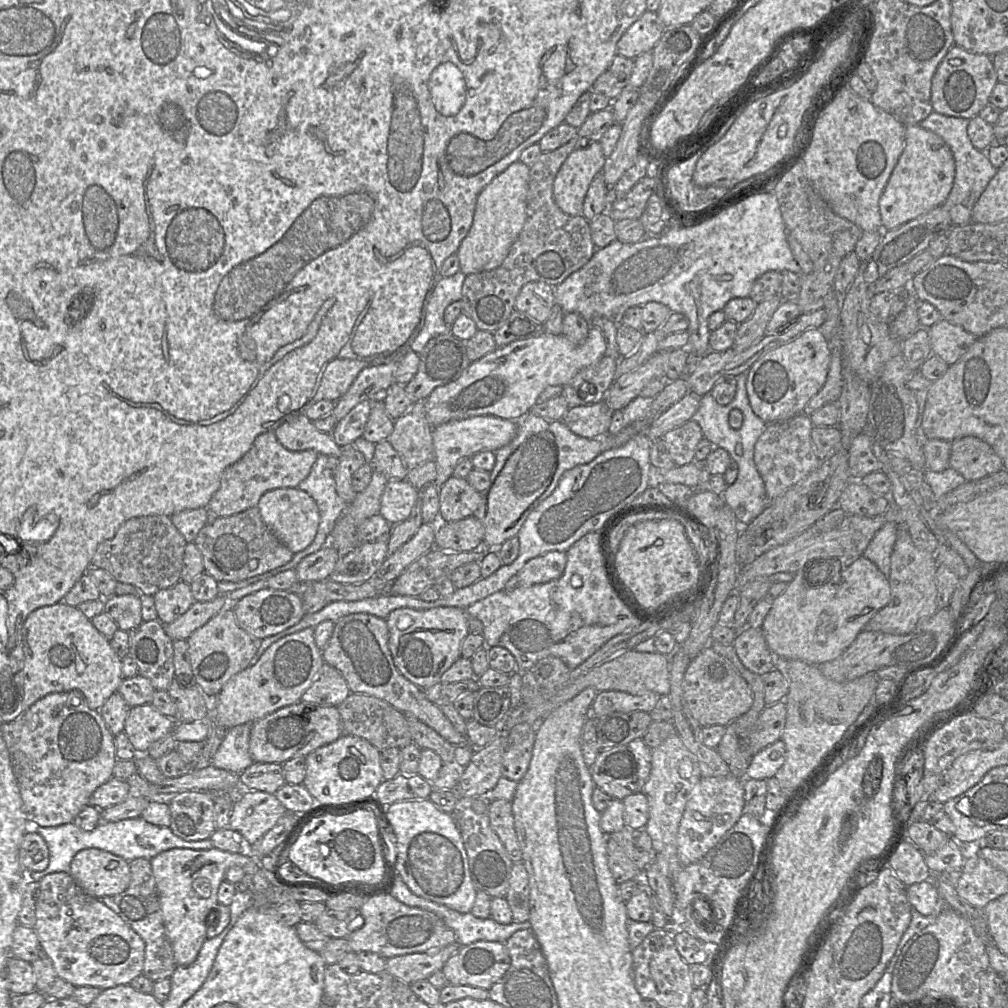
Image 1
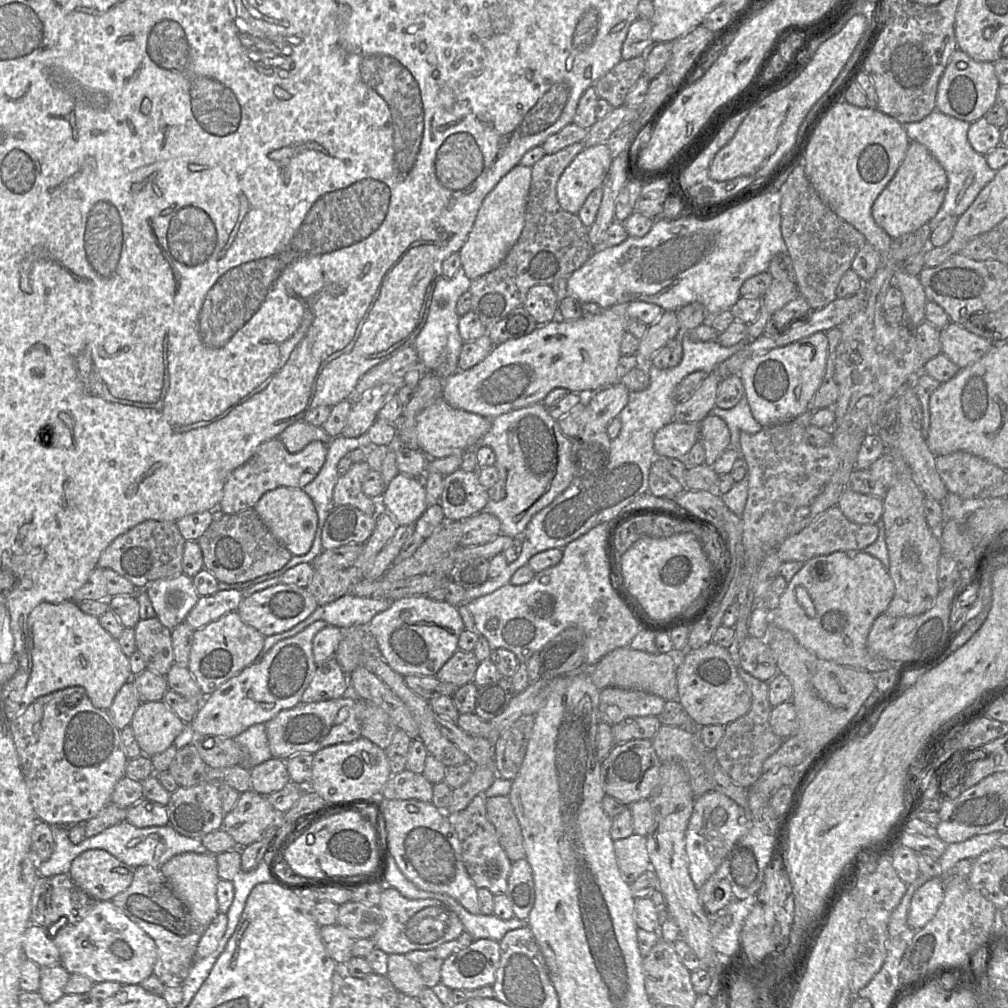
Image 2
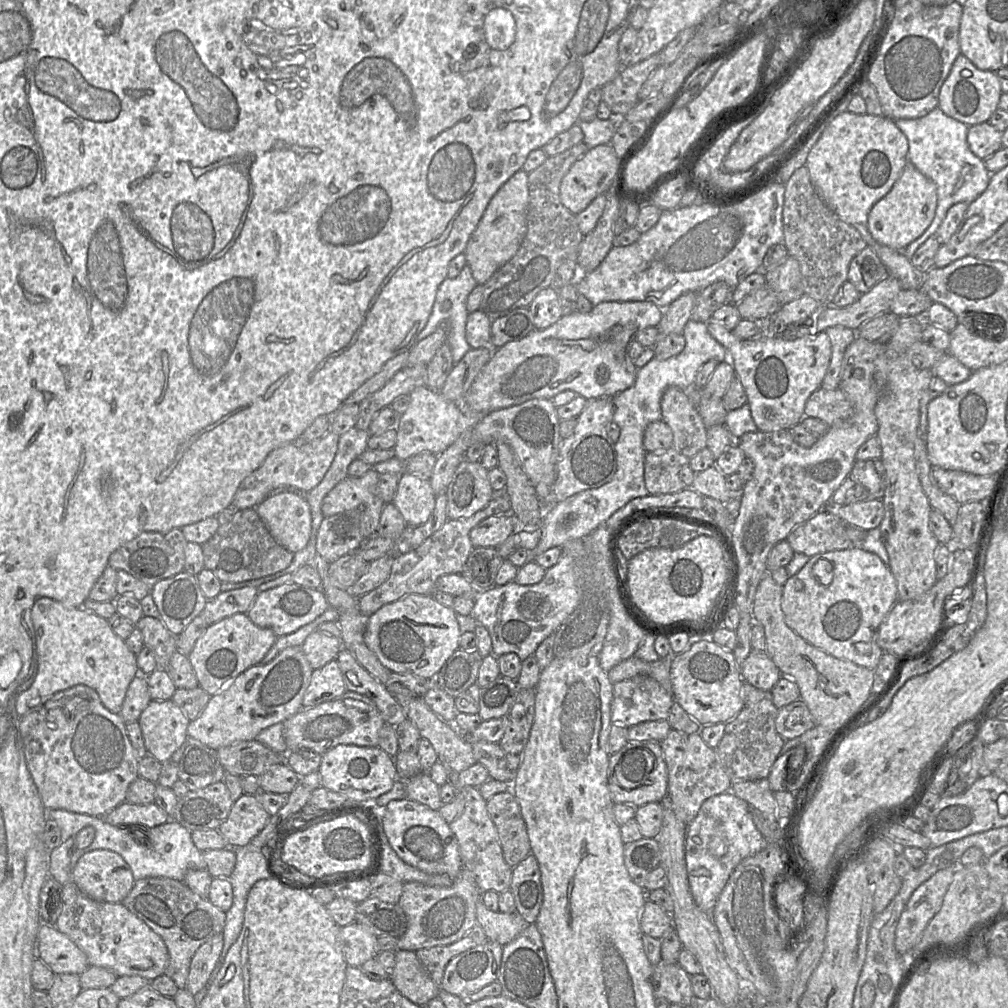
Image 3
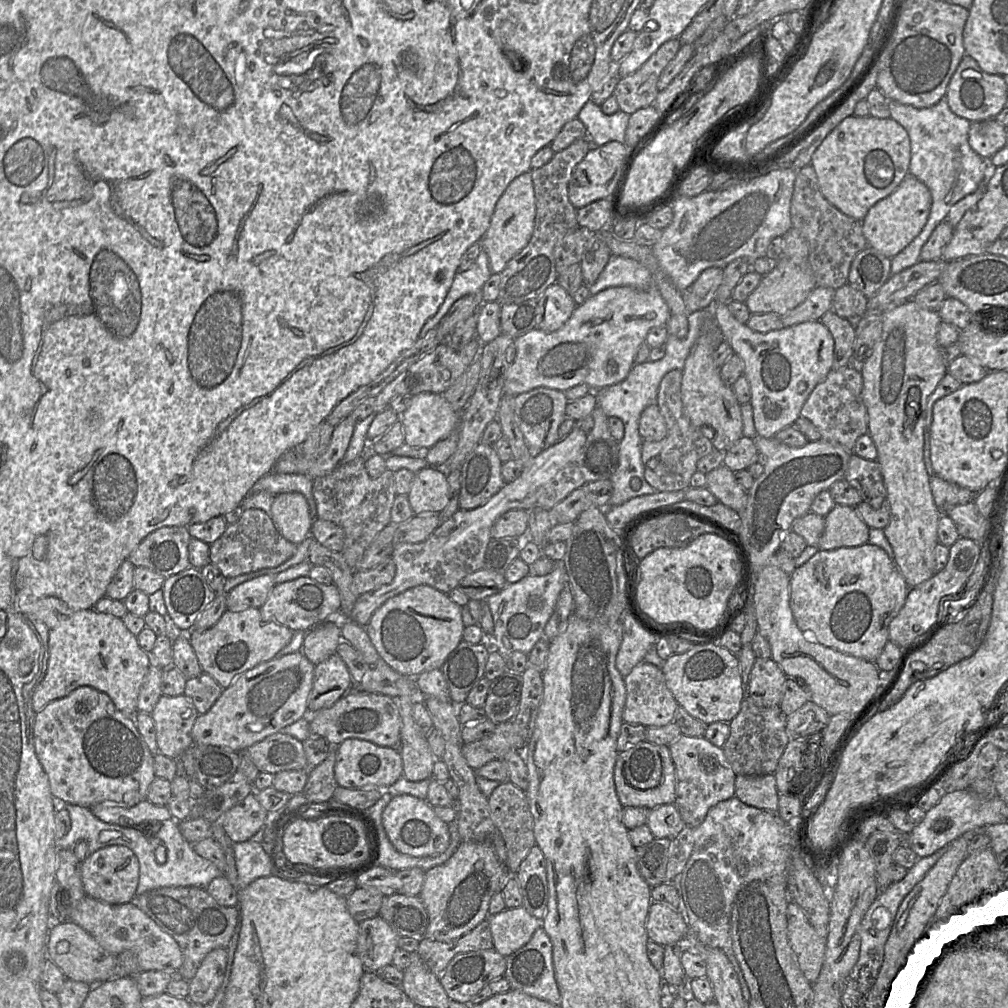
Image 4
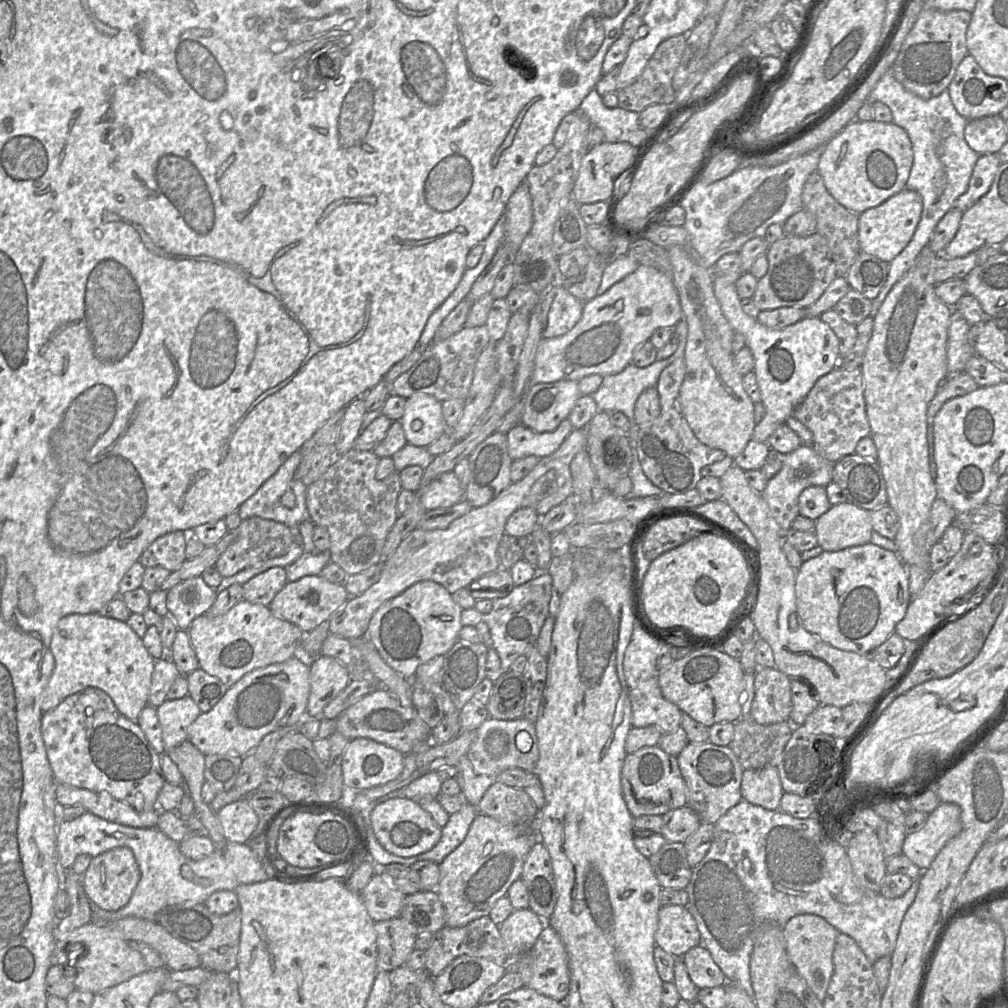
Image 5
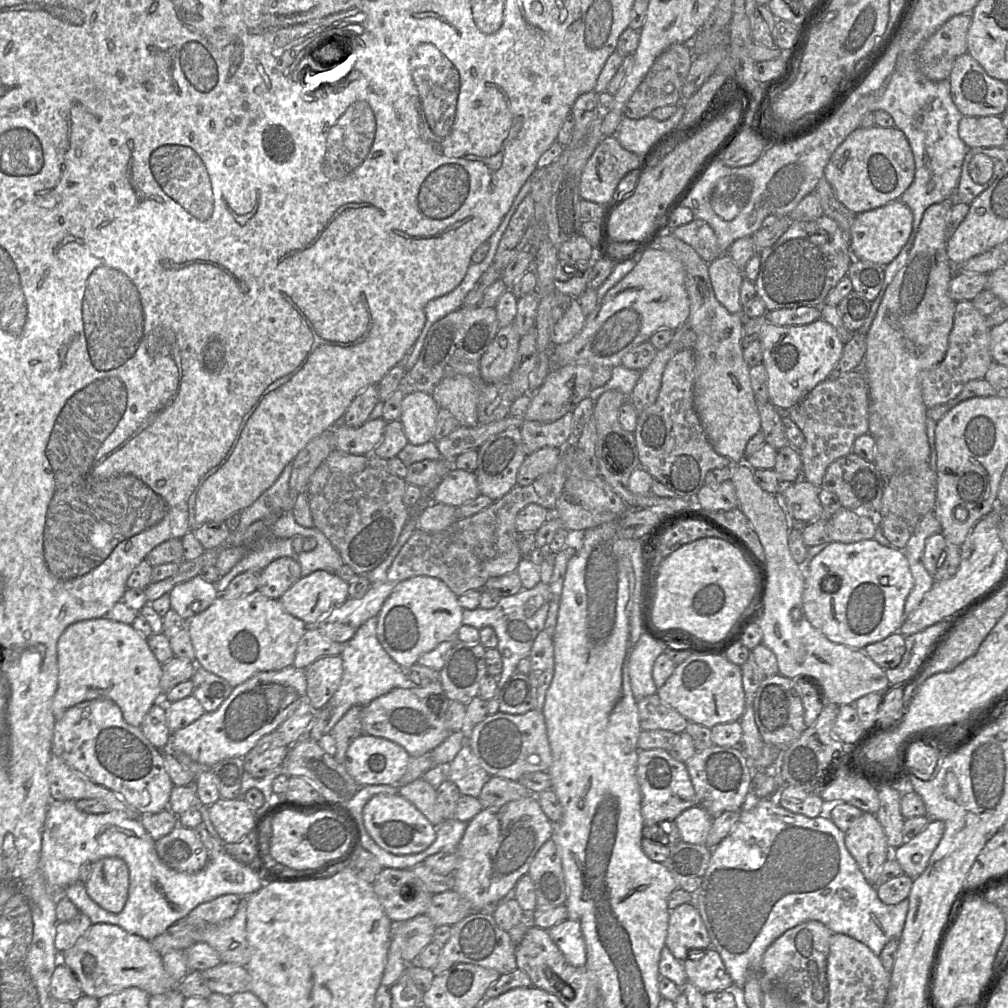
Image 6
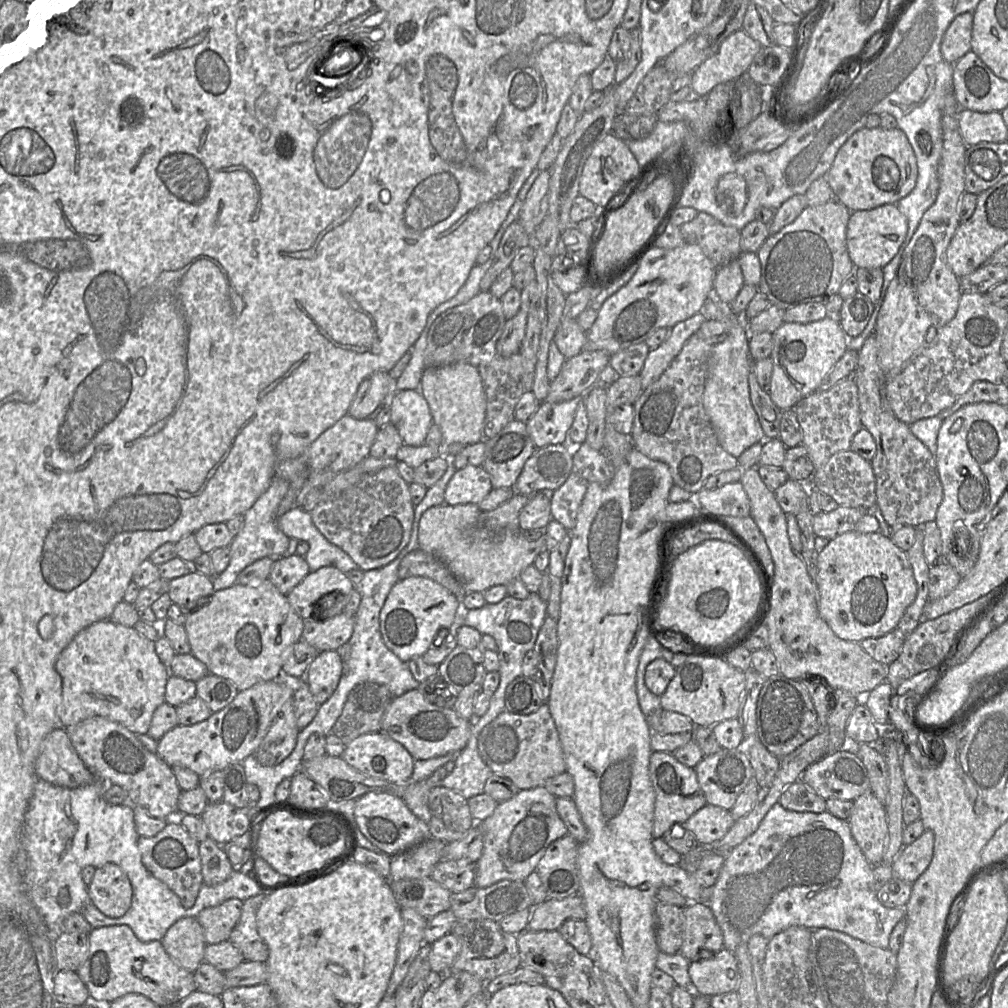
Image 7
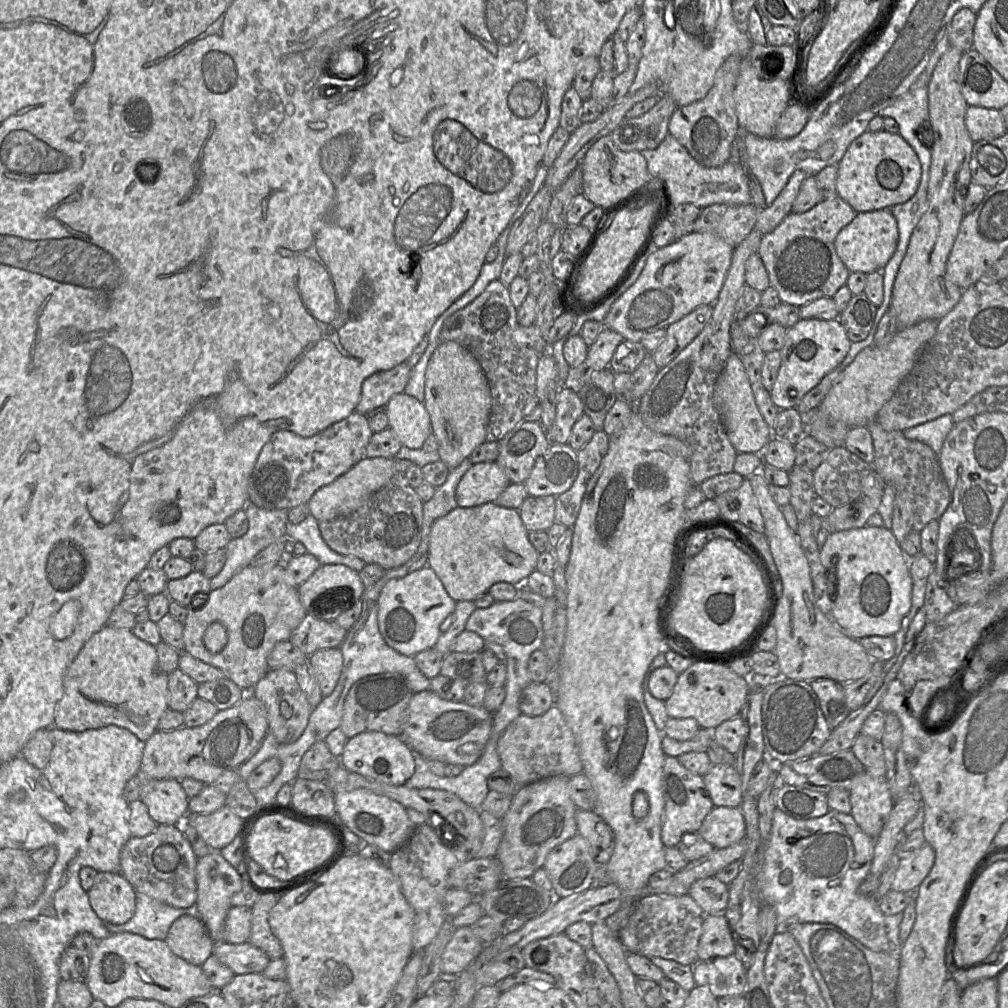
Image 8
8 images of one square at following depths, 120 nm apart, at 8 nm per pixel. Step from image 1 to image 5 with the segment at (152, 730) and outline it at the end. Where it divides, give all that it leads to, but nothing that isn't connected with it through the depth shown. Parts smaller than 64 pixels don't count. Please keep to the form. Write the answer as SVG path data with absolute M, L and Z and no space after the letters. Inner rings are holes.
M189 695L166 699L157 708L165 753L187 740L187 729L200 713L200 708Z

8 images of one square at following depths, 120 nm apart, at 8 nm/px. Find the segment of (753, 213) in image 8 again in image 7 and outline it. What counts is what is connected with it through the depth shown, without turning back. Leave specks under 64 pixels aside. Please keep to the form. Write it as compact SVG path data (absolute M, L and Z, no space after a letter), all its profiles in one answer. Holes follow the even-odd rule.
M698 212L692 221L679 228L685 243L698 245L716 267L729 263L742 253L740 230L724 225L706 212Z

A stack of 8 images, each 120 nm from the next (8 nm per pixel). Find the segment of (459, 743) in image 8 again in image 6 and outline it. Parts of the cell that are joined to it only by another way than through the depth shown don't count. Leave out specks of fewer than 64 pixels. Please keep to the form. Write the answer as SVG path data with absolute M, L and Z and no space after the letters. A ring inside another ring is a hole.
M394 688L387 694L372 700L368 705L363 707L361 724L363 734L382 737L395 742L402 746L410 757L420 756L432 751L451 734L444 723L444 717L435 715L426 703L415 696L409 688Z

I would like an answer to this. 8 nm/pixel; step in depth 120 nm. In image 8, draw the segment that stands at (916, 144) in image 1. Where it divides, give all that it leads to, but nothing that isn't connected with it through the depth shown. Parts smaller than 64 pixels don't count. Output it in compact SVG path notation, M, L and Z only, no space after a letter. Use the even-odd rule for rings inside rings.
M879 209L855 214L854 219L837 234L834 246L837 255L852 272L869 274L882 271L894 254L898 242L897 222L890 209Z

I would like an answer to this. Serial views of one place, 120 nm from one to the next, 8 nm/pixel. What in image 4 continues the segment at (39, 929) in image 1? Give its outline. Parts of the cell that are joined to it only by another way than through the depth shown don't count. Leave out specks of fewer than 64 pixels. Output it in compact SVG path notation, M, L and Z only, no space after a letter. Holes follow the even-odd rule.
M85 896L72 909L70 921L86 930L111 954L133 951L142 971L177 973L183 963L183 954L175 939L132 902L112 905Z

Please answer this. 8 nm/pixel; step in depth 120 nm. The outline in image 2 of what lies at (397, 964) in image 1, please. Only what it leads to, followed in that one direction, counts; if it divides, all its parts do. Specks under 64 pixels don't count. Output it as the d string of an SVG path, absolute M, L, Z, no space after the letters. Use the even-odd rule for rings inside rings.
M467 932L431 950L414 950L404 954L423 978L425 987L433 988L441 982L441 967L454 952L468 947L474 939Z

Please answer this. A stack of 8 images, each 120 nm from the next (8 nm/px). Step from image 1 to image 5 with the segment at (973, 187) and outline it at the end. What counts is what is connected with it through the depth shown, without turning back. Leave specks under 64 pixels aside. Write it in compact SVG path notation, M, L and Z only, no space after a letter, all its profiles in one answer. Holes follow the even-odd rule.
M891 66L891 68L879 79L868 96L867 102L872 103L876 101L882 102L889 107L893 116L892 122L902 127L910 138L913 151L913 164L905 187L916 191L921 196L922 212L920 221L918 222L911 240L888 265L888 276L884 286L880 290L878 296L872 300L871 317L875 317L881 304L894 284L912 267L922 248L928 245L931 235L939 220L954 207L957 198L967 190L973 168L979 157L979 154L973 151L964 139L964 128L968 120L957 112L952 104L947 89L935 97L930 99L922 99L905 89L902 84L895 79L892 74Z

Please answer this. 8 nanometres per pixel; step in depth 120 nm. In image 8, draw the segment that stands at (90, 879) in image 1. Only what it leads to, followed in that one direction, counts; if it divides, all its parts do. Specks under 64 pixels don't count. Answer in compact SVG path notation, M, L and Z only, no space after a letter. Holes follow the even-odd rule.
M98 872L88 897L104 923L124 924L136 911L136 891L120 873Z

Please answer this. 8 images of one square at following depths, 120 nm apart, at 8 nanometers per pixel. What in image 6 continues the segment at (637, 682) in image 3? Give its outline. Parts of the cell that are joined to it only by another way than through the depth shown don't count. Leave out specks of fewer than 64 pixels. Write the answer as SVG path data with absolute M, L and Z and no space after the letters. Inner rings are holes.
M657 694L639 700L637 707L642 731L665 730L675 734L685 732L688 721L666 705Z

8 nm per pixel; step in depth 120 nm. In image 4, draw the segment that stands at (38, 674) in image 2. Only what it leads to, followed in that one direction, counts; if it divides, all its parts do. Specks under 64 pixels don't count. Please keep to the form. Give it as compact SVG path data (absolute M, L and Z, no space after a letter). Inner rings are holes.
M29 585L15 592L20 611L48 628L47 668L32 693L32 707L40 712L50 702L63 698L81 686L106 693L115 707L128 716L137 712L141 685L150 667L150 654L139 645L121 618L96 610L73 610L54 596L33 596Z

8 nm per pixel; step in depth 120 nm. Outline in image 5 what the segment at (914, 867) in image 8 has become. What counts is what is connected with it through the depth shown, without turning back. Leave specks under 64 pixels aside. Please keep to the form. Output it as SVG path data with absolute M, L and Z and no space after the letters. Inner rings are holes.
M940 803L928 815L922 829L906 835L902 854L924 871L929 868L945 844L961 830L961 808L953 803Z

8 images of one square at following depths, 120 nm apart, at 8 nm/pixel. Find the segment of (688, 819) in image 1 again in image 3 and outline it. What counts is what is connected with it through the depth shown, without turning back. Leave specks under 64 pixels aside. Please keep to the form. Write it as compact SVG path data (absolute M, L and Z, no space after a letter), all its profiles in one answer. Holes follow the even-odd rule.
M731 791L707 799L695 819L687 826L685 862L691 894L700 910L711 913L720 893L735 867L745 858L763 850L768 842L757 830L750 814L750 805Z

